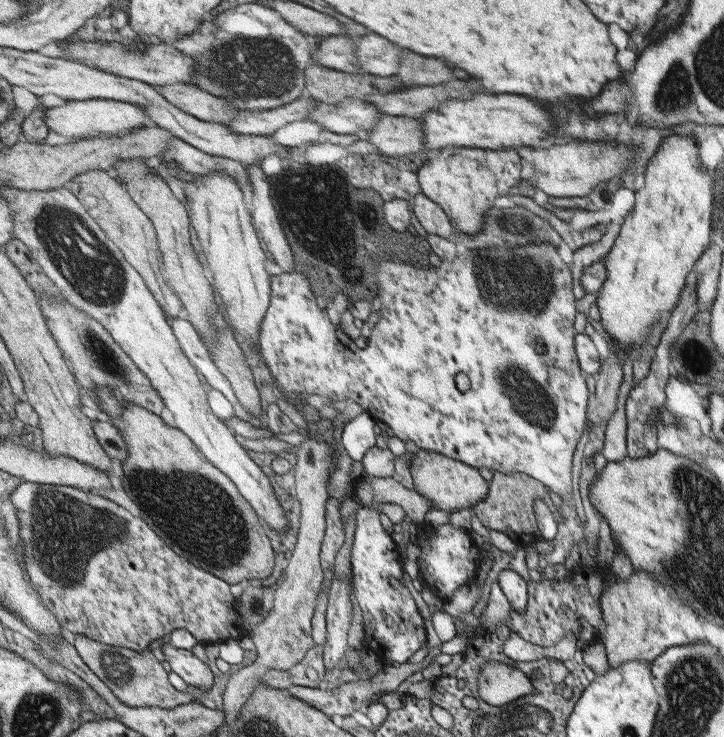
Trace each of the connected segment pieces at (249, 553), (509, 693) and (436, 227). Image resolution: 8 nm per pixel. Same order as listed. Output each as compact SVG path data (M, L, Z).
M99 387L97 390L99 408L112 417L112 423L122 432L128 446L129 456L124 461L122 490L137 505L143 520L151 528L159 528L167 536L167 546L189 564L219 577L229 584L241 580L268 577L273 568L273 552L269 540L263 534L261 524L253 509L238 493L234 482L203 456L197 445L178 428L169 427L161 416L143 405L121 398L112 388Z
M506 659L482 661L479 670L476 676L478 696L489 706L500 707L536 692L530 679Z
M423 193L416 194L411 203L415 218L427 234L450 239L455 230L449 225L449 220L442 208L431 202Z

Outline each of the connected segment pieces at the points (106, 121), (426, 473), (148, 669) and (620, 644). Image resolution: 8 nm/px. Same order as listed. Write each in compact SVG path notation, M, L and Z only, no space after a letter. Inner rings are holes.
M93 99L83 101L68 101L59 107L47 110L46 121L51 132L65 136L72 142L77 138L92 139L97 134L112 134L116 136L123 130L139 129L140 126L153 126L152 118L146 113L142 106L133 103L121 102L118 100Z
M423 449L411 455L408 463L415 493L429 501L435 509L451 514L459 509L472 509L481 498L485 498L487 484L471 465Z
M72 635L74 645L89 668L111 688L115 696L127 706L135 708L158 706L159 708L175 708L189 703L186 692L177 691L167 681L167 670L155 658L150 649L136 651L127 647L103 644L84 635Z
M642 571L632 573L623 581L609 584L602 592L601 613L605 622L605 634L599 637L606 652L608 666L619 666L628 660L644 662L650 666L650 662L655 660L665 649L679 645L688 645L695 641L703 641L704 633L702 626L695 612L687 608L681 600L671 594L660 582L650 576L646 576Z

